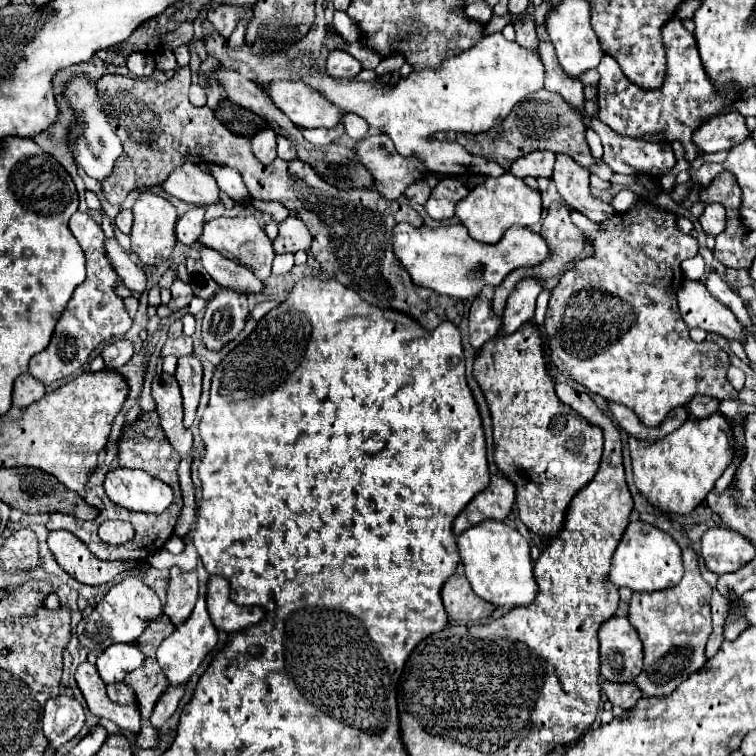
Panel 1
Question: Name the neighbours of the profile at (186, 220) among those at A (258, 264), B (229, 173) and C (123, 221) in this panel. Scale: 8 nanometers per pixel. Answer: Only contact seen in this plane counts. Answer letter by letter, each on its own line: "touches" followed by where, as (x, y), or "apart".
A: touches (201, 233)
B: apart
C: apart

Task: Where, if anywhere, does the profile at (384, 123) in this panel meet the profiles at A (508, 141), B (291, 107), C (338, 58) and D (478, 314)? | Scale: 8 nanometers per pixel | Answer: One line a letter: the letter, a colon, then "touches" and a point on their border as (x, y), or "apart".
A: touches (515, 105)
B: touches (319, 93)
C: touches (337, 77)
D: apart

